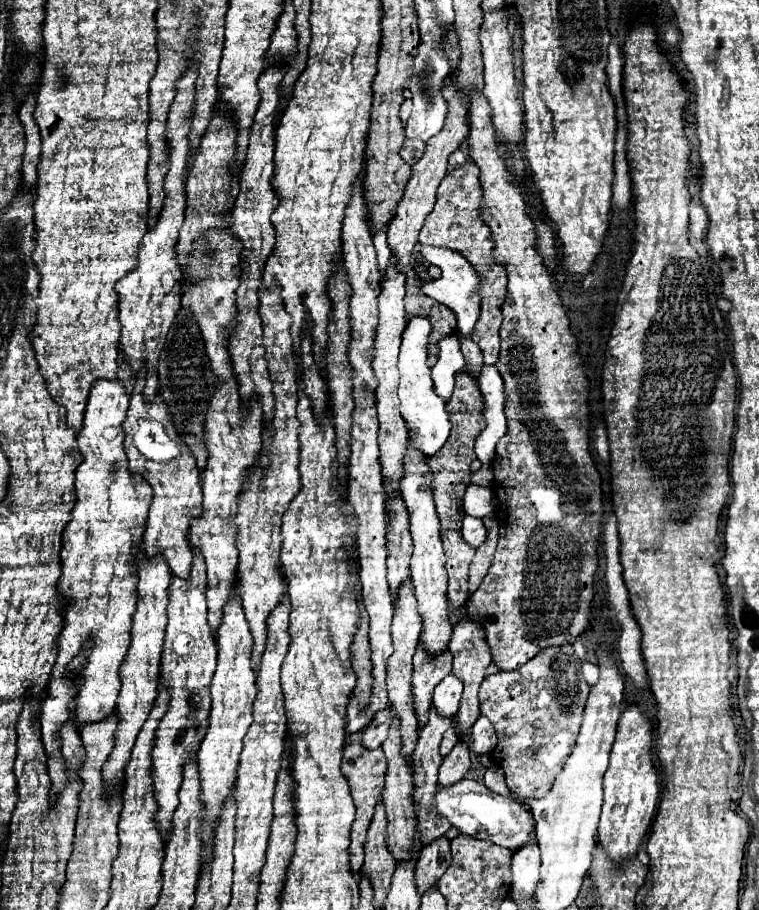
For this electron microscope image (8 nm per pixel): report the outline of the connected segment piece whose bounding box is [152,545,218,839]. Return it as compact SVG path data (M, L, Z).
M190 545L192 551L192 567L190 567L190 577L180 579L172 575L170 587L168 587L168 627L166 627L166 641L164 641L164 653L162 653L162 675L164 675L164 685L170 687L170 709L168 715L160 721L160 727L156 729L156 747L152 749L152 761L156 763L156 799L160 799L160 823L164 823L164 839L168 837L170 831L170 819L172 811L176 809L178 803L178 787L180 787L180 767L184 759L196 759L200 741L206 735L208 729L208 715L210 715L210 681L216 669L216 639L210 631L210 625L206 621L206 567L204 559L200 557L200 551Z

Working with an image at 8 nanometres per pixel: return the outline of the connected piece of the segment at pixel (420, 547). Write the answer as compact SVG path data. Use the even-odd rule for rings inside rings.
M410 443L406 445L404 453L404 475L400 479L400 493L406 503L406 509L410 513L410 533L412 533L412 581L416 587L416 599L422 615L422 635L420 641L424 641L424 647L430 653L440 653L448 647L448 639L452 635L452 623L448 617L448 607L446 607L446 569L444 569L444 549L440 541L440 519L434 509L434 499L432 499L432 471L426 463L426 455L422 451L416 451Z

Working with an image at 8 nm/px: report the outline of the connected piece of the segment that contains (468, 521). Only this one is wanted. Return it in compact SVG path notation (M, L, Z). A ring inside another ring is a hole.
M466 515L462 521L462 535L472 547L480 547L488 539L488 531L486 531L482 519L470 517L470 515Z

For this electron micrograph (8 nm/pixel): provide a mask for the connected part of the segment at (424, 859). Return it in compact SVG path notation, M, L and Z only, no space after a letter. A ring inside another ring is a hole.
M438 837L426 843L416 863L416 885L420 887L420 891L424 891L424 887L432 887L432 883L436 883L440 875L448 869L448 863L450 841L446 837Z

